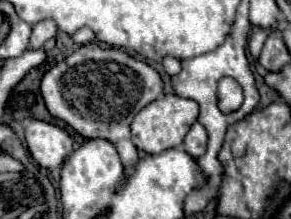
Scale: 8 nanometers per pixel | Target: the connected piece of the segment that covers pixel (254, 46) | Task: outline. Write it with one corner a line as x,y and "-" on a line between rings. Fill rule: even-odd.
257,28
251,30
251,34
249,34
249,52
251,52
253,58
259,56
265,38
267,38
267,30
257,30

